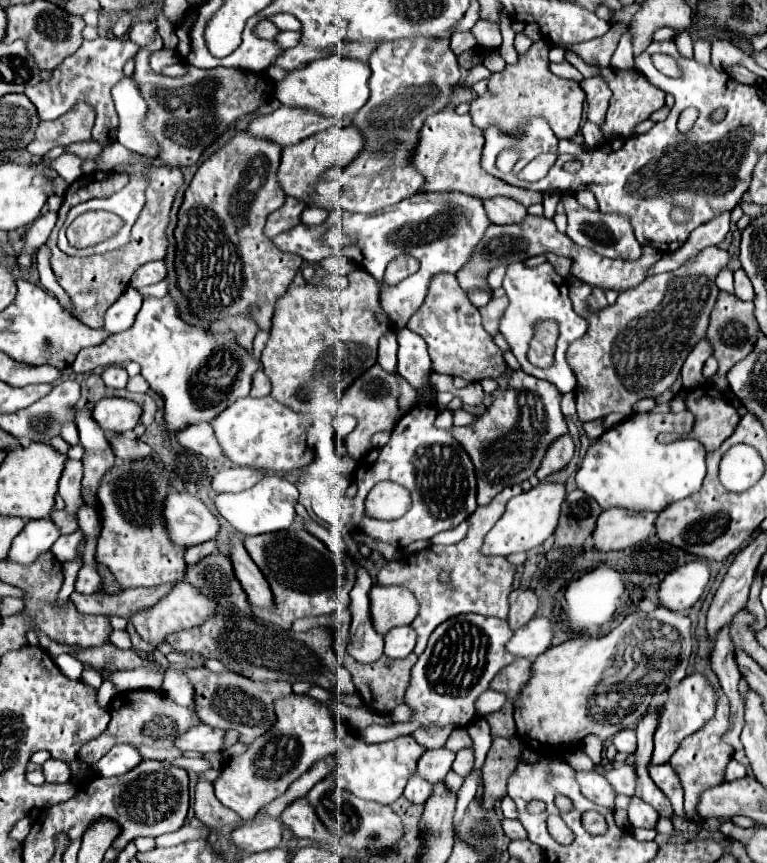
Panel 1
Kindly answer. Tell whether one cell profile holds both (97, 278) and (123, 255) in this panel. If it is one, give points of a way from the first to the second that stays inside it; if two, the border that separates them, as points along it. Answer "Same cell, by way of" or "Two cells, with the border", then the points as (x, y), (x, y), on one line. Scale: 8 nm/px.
Same cell, by way of (108, 264)

